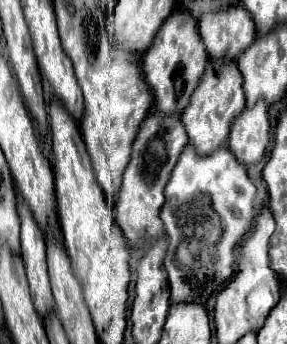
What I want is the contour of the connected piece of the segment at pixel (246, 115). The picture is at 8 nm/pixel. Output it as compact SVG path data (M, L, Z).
M258 102L258 106L242 110L238 118L234 118L230 126L228 146L238 158L238 162L250 166L262 160L266 146L270 140L270 120L266 102Z

